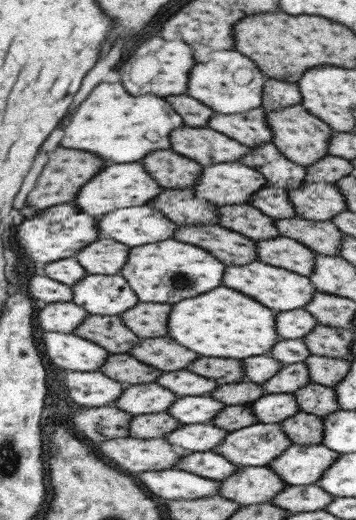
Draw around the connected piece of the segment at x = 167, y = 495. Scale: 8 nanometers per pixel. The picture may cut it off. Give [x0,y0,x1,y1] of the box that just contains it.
[134,470,219,500]

